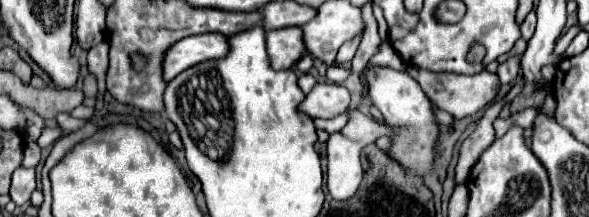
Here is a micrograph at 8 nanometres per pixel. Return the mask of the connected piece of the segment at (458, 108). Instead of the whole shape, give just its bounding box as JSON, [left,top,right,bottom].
[406,66,500,120]

